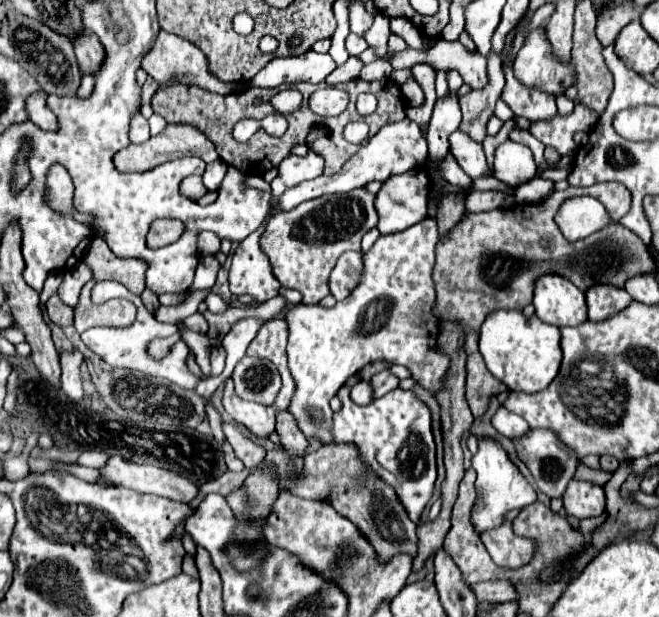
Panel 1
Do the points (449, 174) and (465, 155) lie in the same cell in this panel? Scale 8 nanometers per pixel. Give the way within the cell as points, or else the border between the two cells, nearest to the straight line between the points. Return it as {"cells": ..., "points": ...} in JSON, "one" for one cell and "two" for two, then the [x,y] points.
{"cells":"two","points":[[449,152],[456,158],[458,165],[466,172],[466,175],[469,175],[472,178]]}

